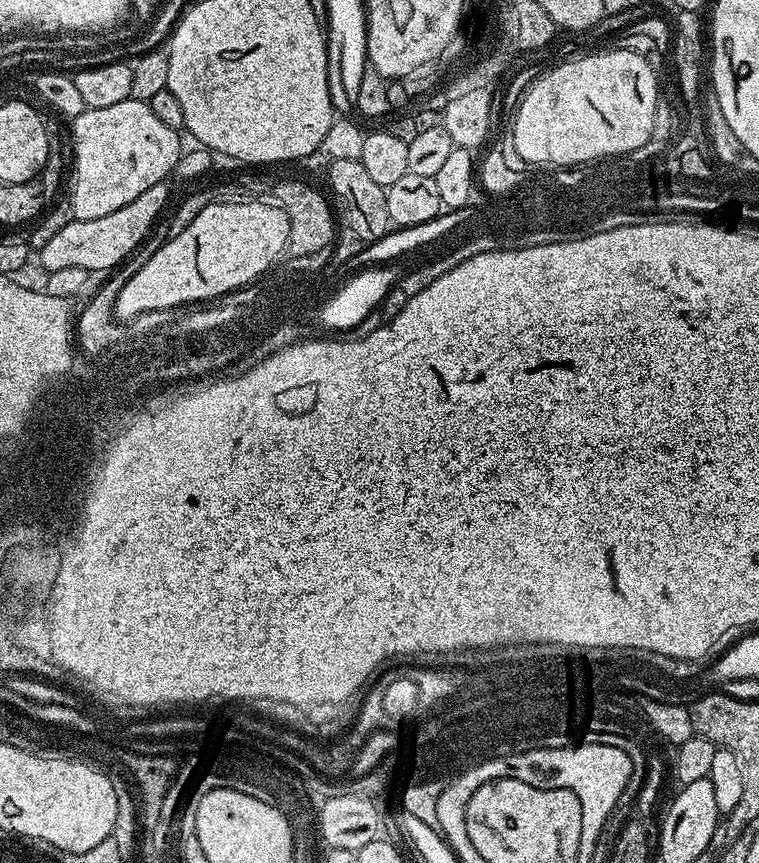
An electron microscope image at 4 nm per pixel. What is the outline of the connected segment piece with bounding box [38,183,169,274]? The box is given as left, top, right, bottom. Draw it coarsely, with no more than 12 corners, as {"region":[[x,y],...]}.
{"region":[[155,184],[106,218],[73,218],[38,249],[45,273],[116,270],[168,200]]}

